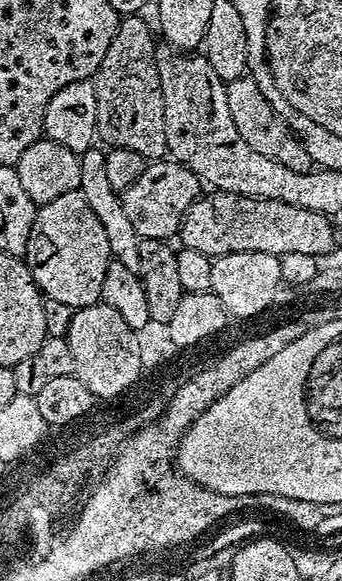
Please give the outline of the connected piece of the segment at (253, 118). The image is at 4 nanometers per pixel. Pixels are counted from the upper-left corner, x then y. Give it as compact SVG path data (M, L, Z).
M246 74L227 84L229 98L229 114L233 114L233 122L237 130L241 130L241 138L257 150L257 154L265 154L265 158L273 158L281 162L281 166L289 166L289 170L298 172L312 171L311 155L305 150L302 139L287 127L282 116L276 112L274 106L261 94L257 82L251 75Z

